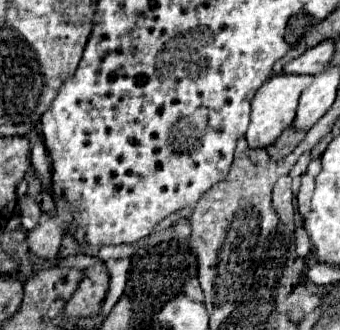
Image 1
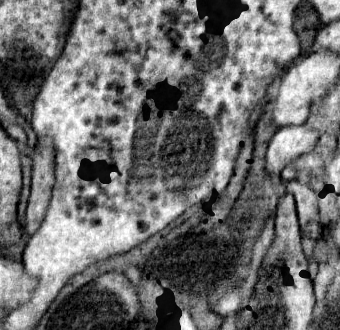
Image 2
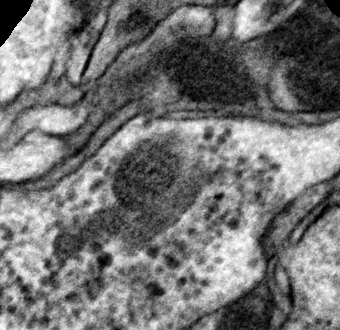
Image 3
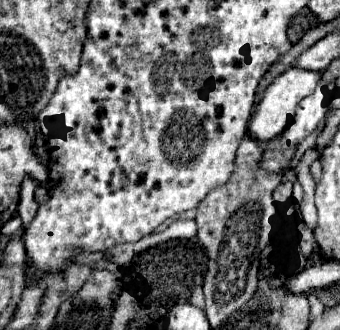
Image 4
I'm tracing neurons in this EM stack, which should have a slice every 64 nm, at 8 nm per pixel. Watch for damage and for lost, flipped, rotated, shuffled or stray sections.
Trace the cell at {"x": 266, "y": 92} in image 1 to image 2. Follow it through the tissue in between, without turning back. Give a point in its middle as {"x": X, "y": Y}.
{"x": 309, "y": 82}

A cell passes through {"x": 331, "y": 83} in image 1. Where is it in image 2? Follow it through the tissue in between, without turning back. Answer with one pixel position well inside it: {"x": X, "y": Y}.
{"x": 291, "y": 142}

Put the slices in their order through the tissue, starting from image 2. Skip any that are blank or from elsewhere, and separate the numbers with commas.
2, 3, 4, 1

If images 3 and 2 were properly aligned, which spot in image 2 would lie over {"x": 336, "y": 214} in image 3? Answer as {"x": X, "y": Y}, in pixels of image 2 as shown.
{"x": 4, "y": 214}

